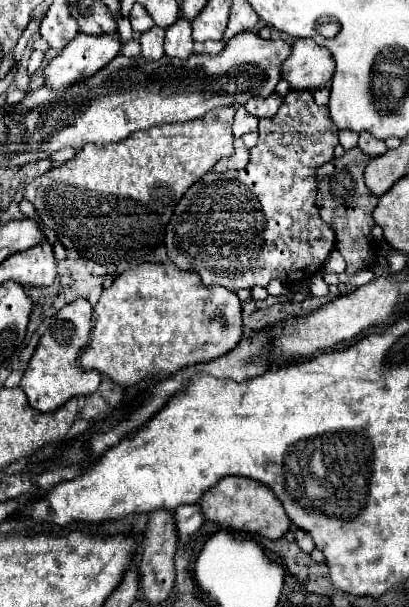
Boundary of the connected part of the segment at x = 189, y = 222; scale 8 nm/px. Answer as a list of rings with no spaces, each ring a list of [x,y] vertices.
[[[289,91],[275,121],[259,119],[259,141],[251,149],[245,169],[207,173],[181,197],[165,233],[169,259],[179,269],[197,273],[207,287],[223,285],[231,291],[251,289],[255,285],[267,287],[271,279],[283,285],[303,283],[317,275],[335,247],[333,231],[321,221],[315,201],[317,169],[333,159],[333,149],[339,145],[335,129],[329,121],[327,107],[317,105],[309,91]]]

